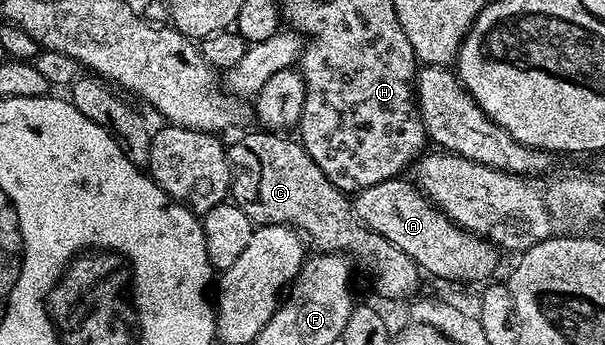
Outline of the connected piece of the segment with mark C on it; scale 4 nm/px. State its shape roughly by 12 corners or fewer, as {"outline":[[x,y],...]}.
{"outline":[[299,139],[227,145],[231,203],[347,254],[382,299],[419,293],[422,269],[357,220]]}

